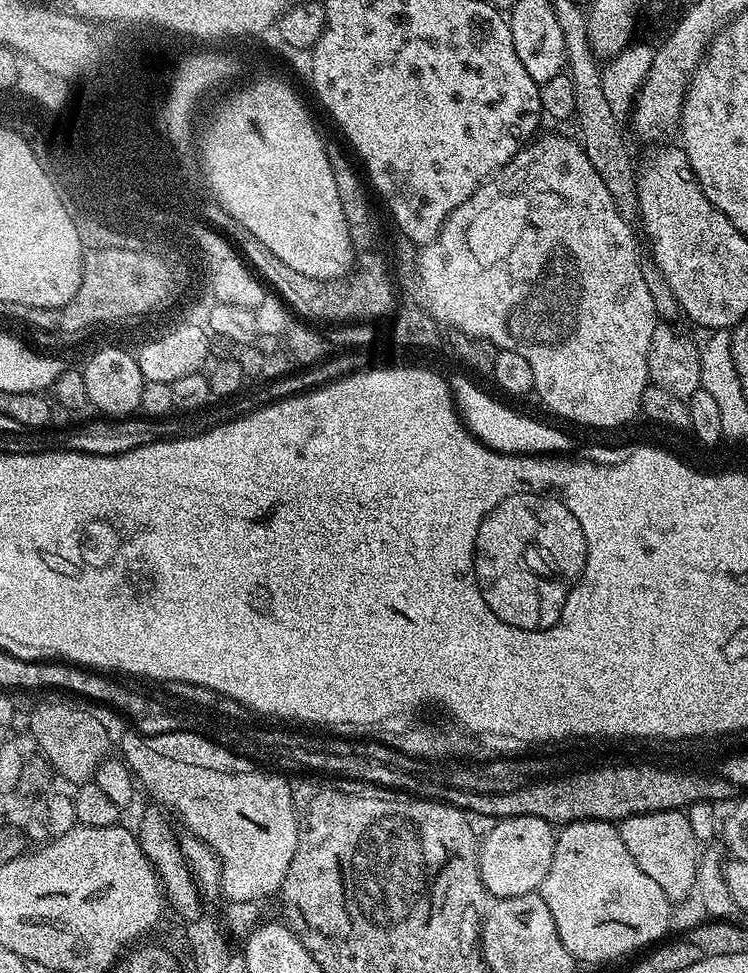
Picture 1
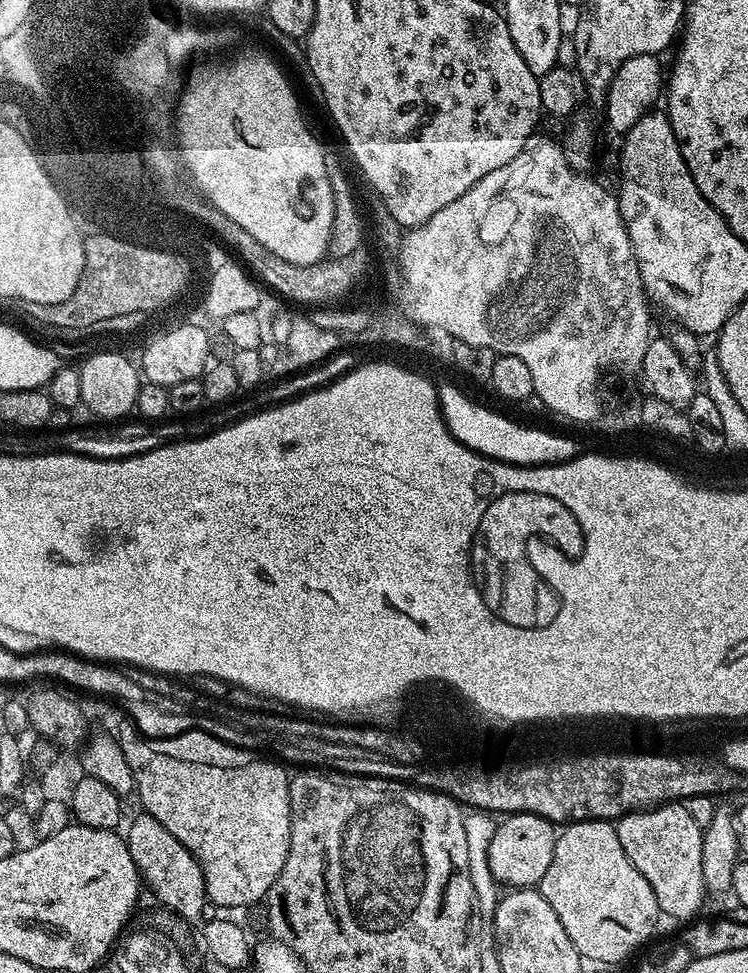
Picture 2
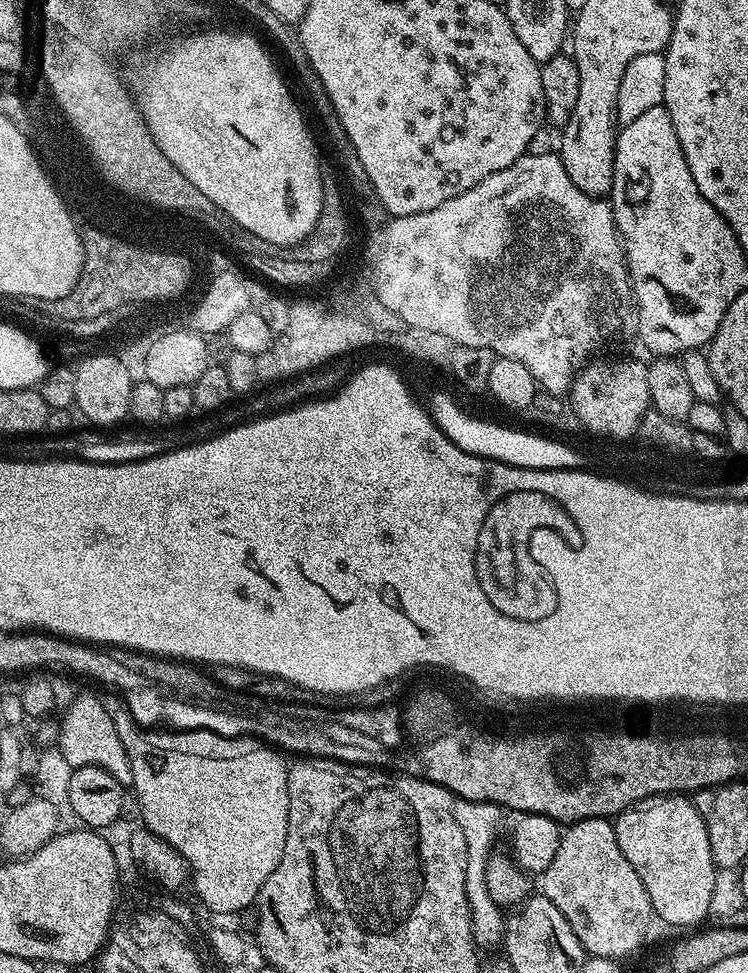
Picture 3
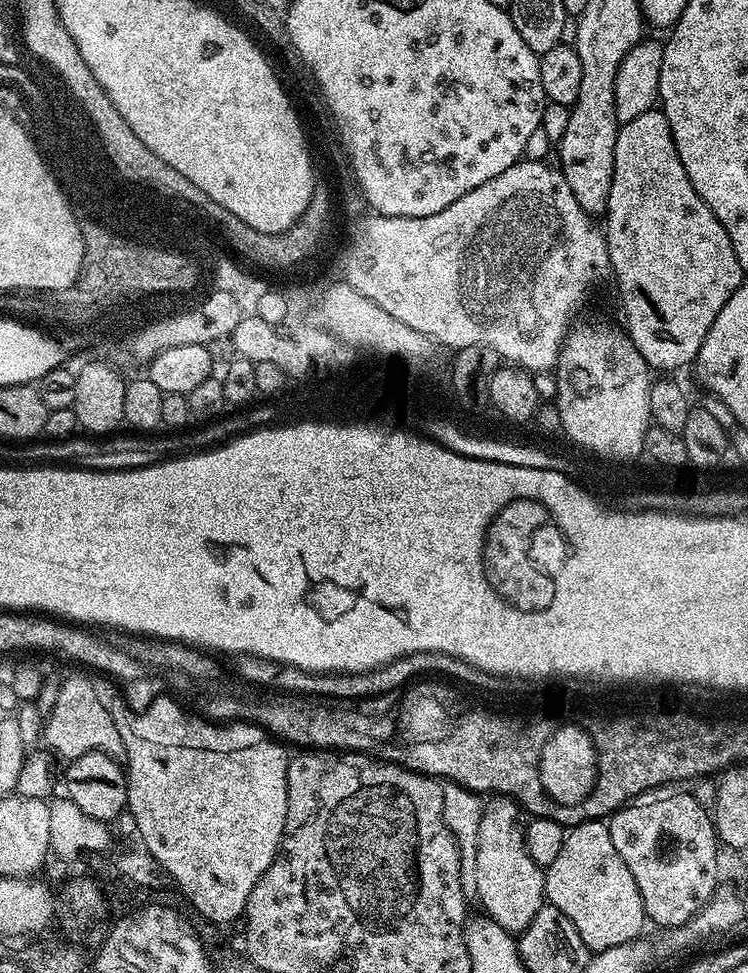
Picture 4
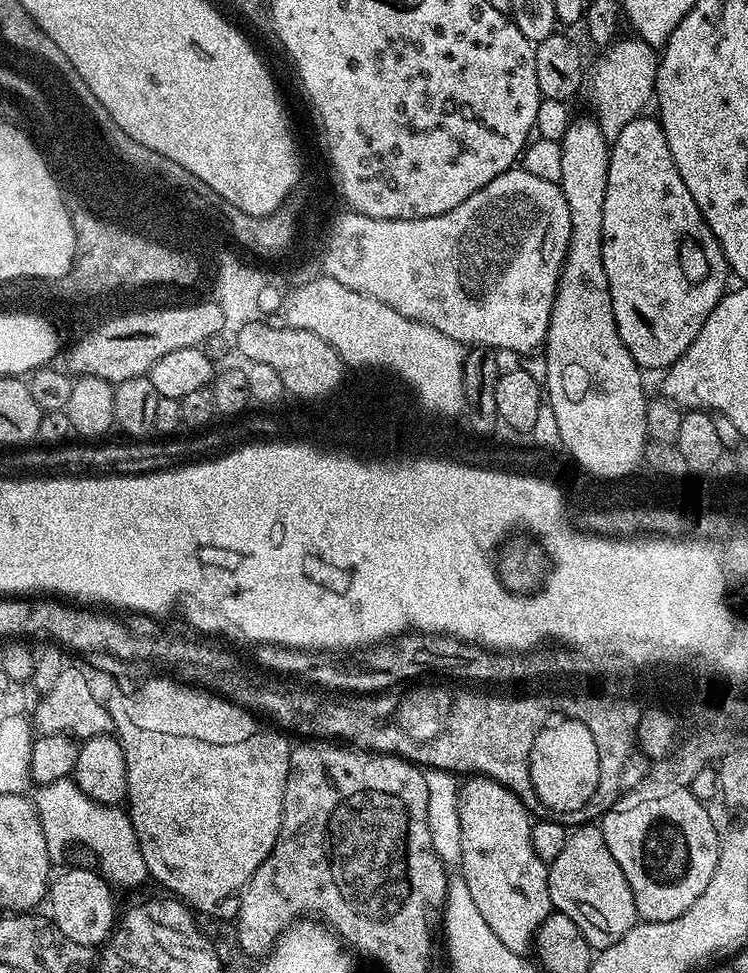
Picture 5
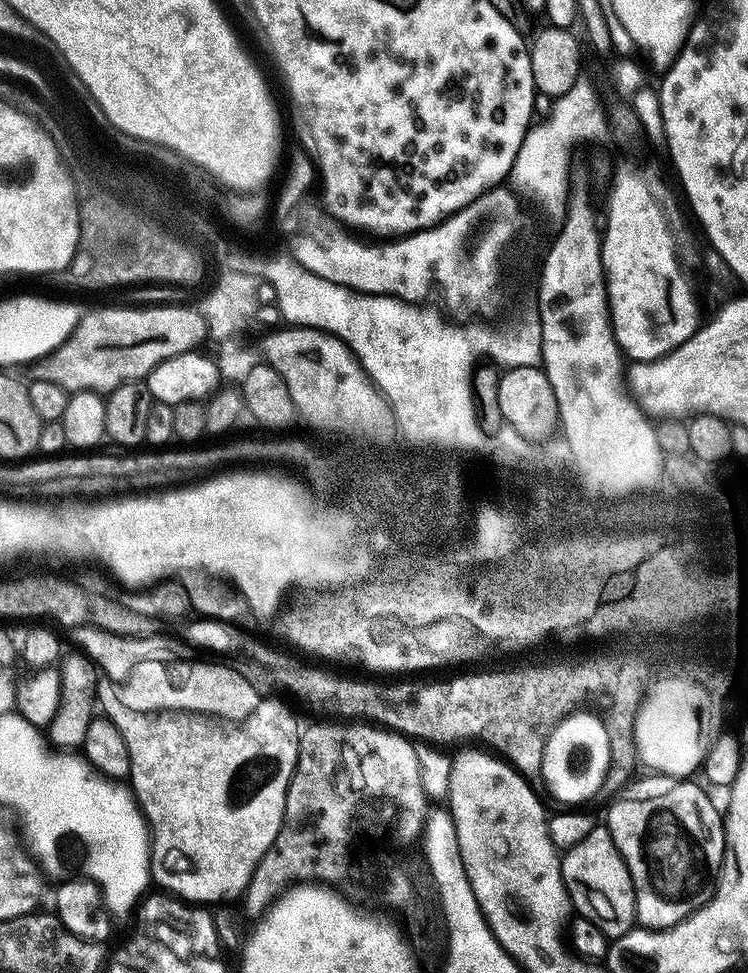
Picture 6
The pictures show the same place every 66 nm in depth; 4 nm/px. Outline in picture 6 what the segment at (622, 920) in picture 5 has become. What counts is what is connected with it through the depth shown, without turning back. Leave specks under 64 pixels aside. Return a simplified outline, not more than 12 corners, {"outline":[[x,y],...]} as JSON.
{"outline":[[607,826],[563,853],[569,905],[602,935],[636,924],[626,862]]}

